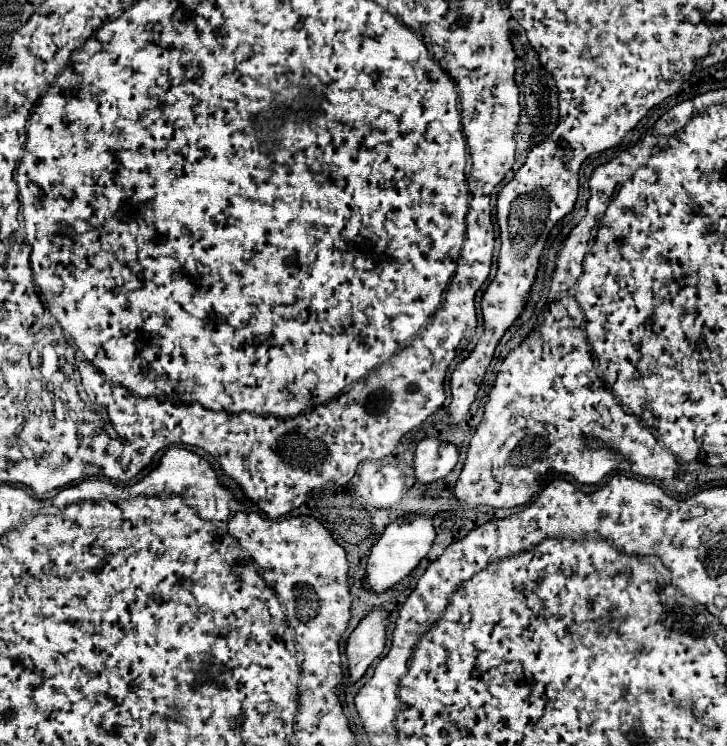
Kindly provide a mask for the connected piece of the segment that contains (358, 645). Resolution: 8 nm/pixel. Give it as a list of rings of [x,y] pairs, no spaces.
[[[373,609],[349,635],[345,655],[349,679],[347,685],[359,681],[367,667],[383,653],[385,649],[385,611]]]

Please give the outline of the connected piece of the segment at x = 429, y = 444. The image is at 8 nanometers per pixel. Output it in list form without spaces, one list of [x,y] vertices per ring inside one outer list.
[[[427,437],[417,445],[417,451],[415,451],[415,459],[413,459],[415,479],[421,485],[439,481],[457,465],[457,459],[459,459],[459,453],[455,445]]]

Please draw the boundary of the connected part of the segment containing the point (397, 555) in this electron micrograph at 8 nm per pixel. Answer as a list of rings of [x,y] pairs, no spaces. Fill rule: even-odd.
[[[407,515],[387,525],[381,539],[369,549],[367,571],[365,571],[363,583],[369,587],[371,593],[383,595],[387,589],[391,589],[401,579],[405,579],[419,565],[423,557],[427,557],[433,539],[435,539],[435,529],[433,529],[431,519],[425,519],[421,515]]]

